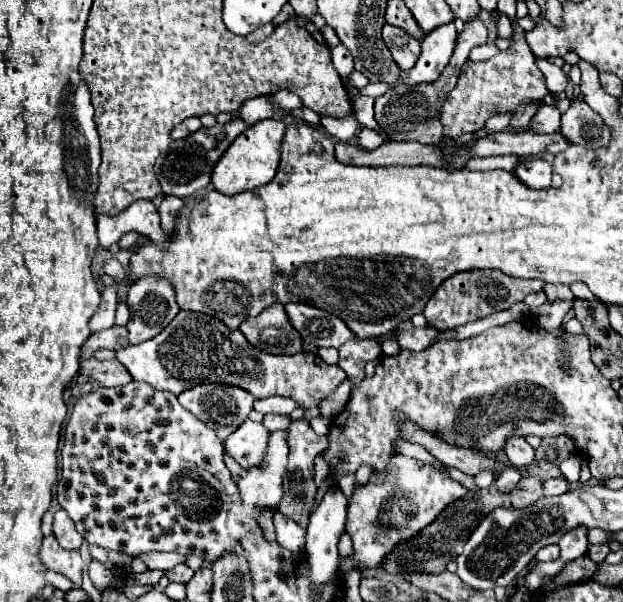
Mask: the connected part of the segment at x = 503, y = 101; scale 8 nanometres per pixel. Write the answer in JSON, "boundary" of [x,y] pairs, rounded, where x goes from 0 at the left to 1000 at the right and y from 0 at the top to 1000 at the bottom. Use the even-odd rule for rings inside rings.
{"boundary":[[[823,40],[823,47],[827,47],[827,70],[817,83],[801,86],[795,96],[778,103],[750,100],[743,106],[737,136],[708,179],[708,203],[717,229],[734,229],[740,223],[766,219],[795,186],[798,189],[807,189],[814,183],[827,186],[833,173],[872,169],[872,163],[881,156],[875,143],[875,126],[862,113],[852,80],[846,80],[846,70],[839,70],[843,50],[833,40]]]}

